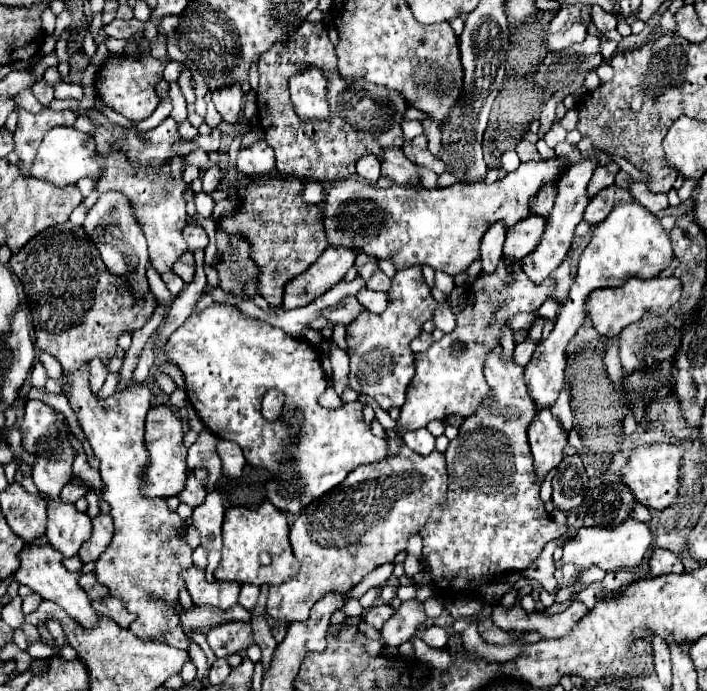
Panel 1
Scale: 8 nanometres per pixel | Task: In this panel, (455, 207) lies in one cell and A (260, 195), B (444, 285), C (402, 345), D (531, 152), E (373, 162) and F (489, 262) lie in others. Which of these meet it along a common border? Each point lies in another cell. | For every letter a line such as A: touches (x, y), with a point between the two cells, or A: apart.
A: touches (322, 227)
B: touches (443, 272)
C: touches (410, 266)
D: touches (531, 160)
E: touches (363, 179)
F: touches (486, 229)

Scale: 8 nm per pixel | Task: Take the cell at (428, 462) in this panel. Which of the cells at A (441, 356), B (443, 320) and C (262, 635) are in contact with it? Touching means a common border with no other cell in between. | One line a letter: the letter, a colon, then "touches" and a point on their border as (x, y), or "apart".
A: touches (397, 450)
B: apart
C: touches (265, 599)

